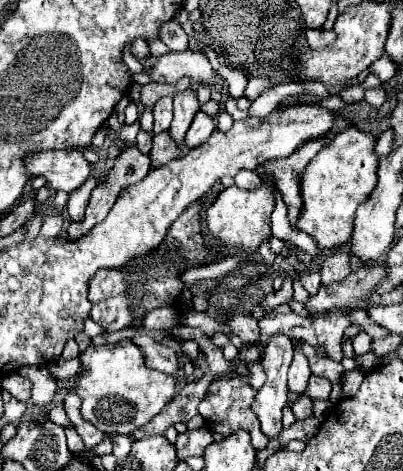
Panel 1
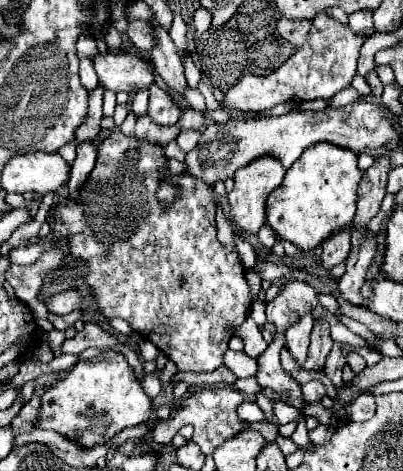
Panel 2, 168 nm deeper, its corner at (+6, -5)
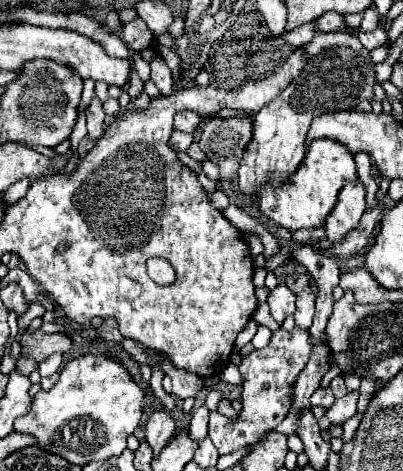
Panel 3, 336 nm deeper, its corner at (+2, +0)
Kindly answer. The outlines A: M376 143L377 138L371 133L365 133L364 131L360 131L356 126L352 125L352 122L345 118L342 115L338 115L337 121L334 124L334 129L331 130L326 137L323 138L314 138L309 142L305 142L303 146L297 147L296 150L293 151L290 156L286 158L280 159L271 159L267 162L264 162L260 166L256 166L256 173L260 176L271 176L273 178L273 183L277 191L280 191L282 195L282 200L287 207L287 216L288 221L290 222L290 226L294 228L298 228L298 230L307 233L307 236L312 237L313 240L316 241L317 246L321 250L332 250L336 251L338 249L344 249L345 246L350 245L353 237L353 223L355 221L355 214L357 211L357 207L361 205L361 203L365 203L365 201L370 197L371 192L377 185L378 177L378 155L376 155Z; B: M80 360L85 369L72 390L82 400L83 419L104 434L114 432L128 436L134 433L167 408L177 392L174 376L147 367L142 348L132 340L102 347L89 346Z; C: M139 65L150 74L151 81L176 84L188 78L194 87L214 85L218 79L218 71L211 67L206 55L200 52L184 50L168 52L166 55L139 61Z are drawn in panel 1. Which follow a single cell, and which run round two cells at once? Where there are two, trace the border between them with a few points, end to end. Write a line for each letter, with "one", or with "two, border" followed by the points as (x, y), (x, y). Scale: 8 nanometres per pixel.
A: two, border (351, 125), (326, 143), (301, 172), (299, 184), (303, 207), (297, 227)
B: one
C: one

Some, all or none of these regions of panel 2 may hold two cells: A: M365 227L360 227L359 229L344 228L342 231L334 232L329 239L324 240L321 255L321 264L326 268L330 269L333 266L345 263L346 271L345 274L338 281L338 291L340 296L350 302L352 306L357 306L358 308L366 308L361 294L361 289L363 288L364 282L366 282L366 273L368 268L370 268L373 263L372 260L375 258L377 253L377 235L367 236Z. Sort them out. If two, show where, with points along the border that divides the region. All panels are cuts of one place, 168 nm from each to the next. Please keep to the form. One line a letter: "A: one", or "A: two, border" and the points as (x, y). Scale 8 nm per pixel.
A: two, border (352, 229), (350, 231), (350, 251), (345, 263)

